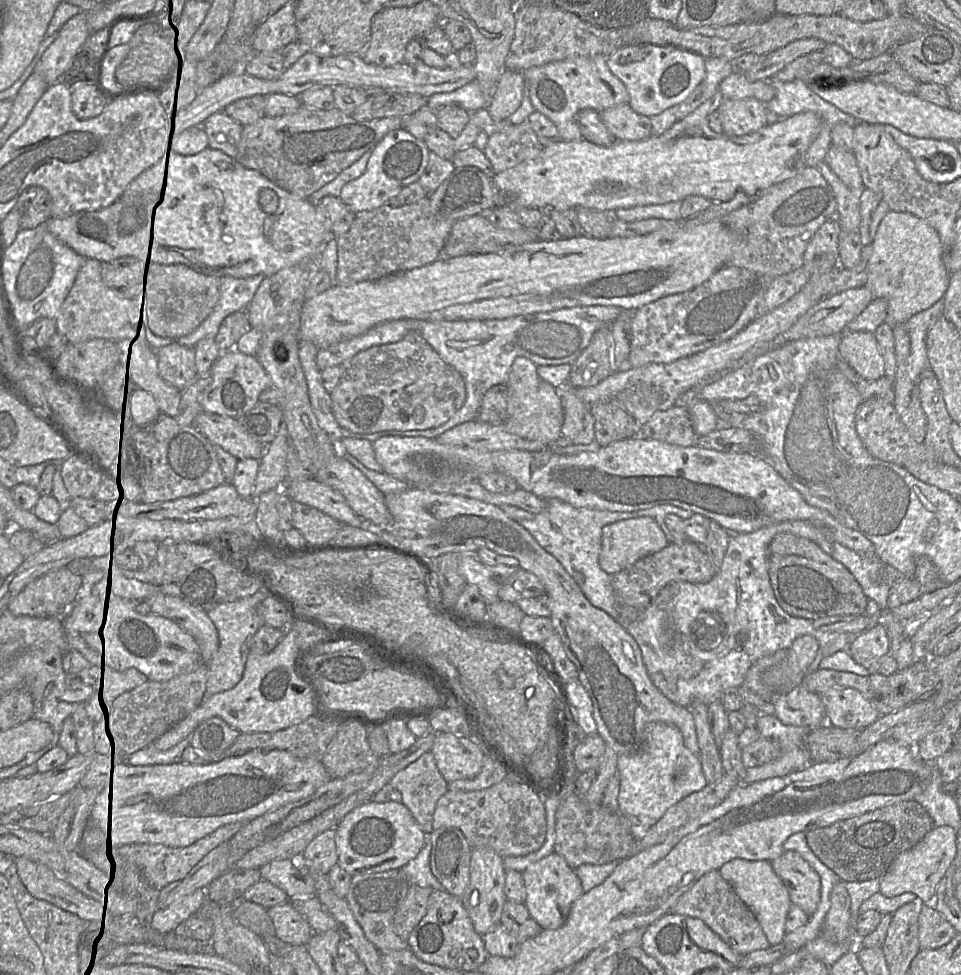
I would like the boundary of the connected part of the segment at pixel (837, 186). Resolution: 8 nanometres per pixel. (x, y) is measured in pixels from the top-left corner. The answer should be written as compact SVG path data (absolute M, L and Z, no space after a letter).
M820 162L816 168L833 190L837 201L837 212L834 219L839 222L841 230L858 231L861 221L862 191L853 190L844 184L826 162Z

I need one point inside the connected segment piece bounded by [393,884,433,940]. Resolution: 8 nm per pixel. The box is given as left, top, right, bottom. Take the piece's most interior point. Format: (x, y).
(413, 908)

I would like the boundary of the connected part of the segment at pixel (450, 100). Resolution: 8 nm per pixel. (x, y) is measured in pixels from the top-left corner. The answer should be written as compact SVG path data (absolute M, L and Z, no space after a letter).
M474 79L454 91L429 96L426 107L436 111L446 105L458 105L470 114L475 110L486 108L486 99L479 83Z

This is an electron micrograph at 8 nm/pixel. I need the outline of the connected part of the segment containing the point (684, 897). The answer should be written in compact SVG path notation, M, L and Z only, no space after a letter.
M711 870L702 875L688 891L680 896L669 913L701 919L741 956L771 946L752 911L739 898L733 887L721 877L719 870Z

